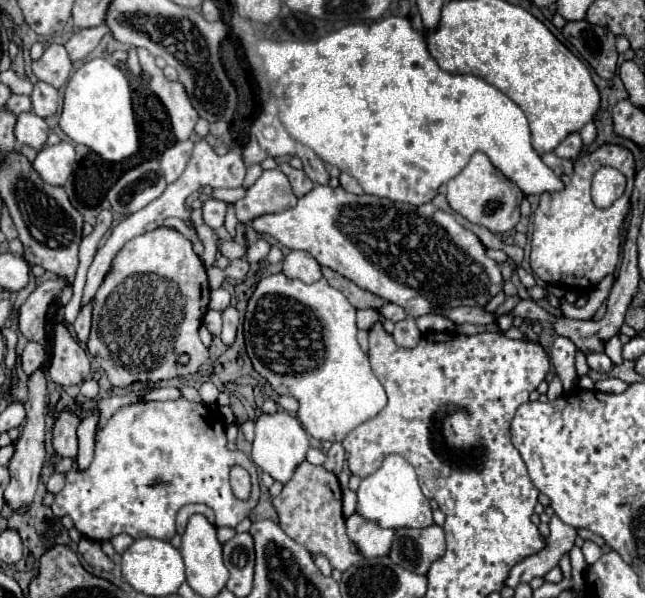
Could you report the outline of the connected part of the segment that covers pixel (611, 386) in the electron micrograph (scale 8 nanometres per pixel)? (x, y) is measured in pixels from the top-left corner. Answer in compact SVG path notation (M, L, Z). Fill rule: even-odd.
M607 377L607 379L601 379L595 383L595 389L597 391L603 391L603 393L623 393L629 385L621 379L615 379L615 377Z

